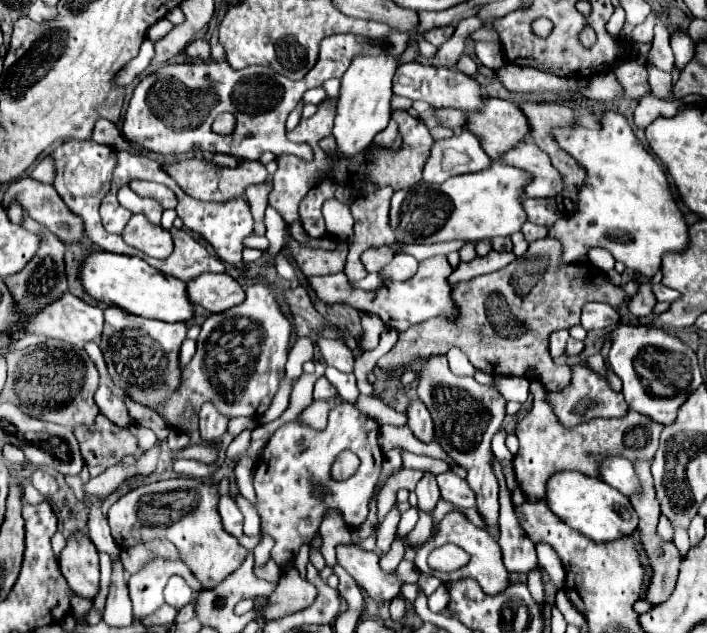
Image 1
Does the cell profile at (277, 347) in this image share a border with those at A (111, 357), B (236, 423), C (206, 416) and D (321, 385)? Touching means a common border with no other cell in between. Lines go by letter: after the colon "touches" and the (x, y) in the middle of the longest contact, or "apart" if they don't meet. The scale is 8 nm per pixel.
A: touches (174, 390)
B: touches (243, 416)
C: touches (214, 407)
D: apart

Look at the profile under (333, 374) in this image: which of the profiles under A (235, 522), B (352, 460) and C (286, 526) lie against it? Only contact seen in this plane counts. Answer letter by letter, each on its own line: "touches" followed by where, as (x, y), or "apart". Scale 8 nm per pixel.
A: apart
B: apart
C: touches (347, 402)

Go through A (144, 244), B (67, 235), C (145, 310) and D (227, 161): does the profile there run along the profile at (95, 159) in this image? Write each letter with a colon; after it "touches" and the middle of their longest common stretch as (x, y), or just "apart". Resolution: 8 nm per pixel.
A: touches (131, 245)
B: touches (68, 208)
C: touches (120, 253)
D: apart

